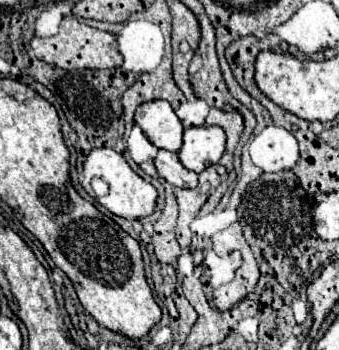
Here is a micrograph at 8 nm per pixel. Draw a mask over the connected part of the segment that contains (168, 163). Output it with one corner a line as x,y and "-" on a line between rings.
160,149
156,159
154,159
154,165
156,165
156,171
158,175
168,181
170,185
174,187
182,187
182,189
194,189
198,185
198,175
194,171
188,171
180,159
178,159
178,153
174,151
164,151

